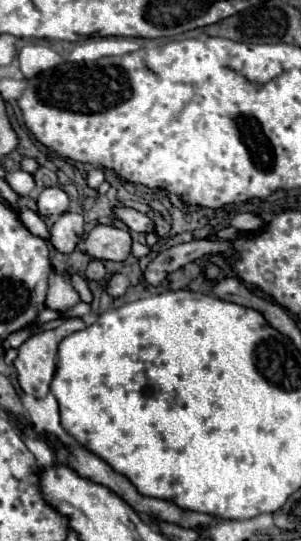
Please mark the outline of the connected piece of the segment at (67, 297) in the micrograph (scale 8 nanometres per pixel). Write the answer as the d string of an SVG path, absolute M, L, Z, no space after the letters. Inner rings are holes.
M53 270L49 276L49 292L47 292L47 300L45 300L47 308L65 312L67 308L73 308L77 302L81 302L81 298L73 290L71 280L65 274Z

